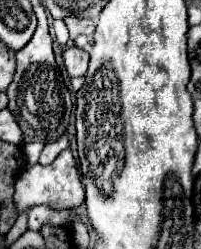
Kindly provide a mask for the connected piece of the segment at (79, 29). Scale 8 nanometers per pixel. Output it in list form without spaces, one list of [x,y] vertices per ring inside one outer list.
[[[65,17],[63,19],[71,39],[75,41],[79,35],[93,35],[95,31],[95,21],[93,19],[79,19],[79,17]]]

